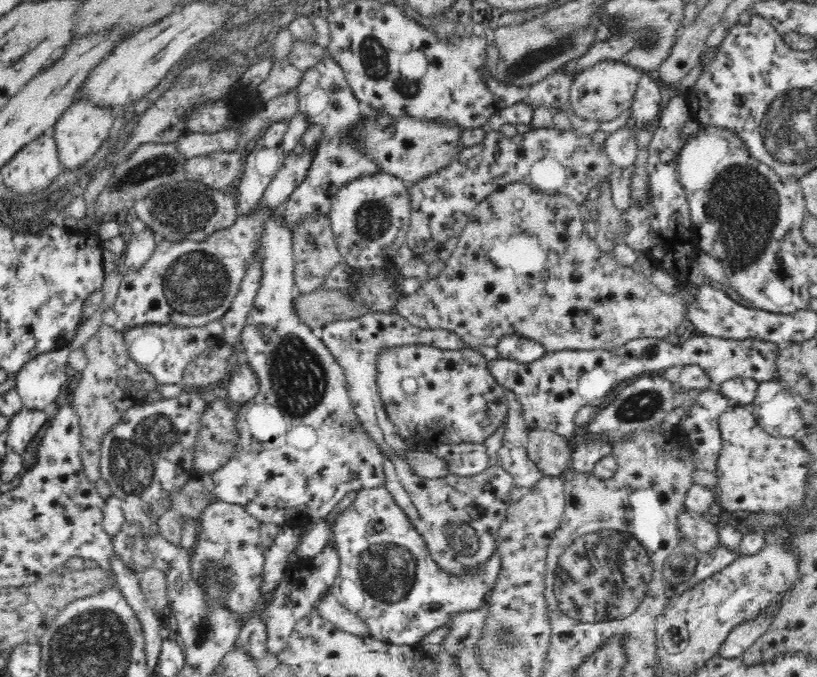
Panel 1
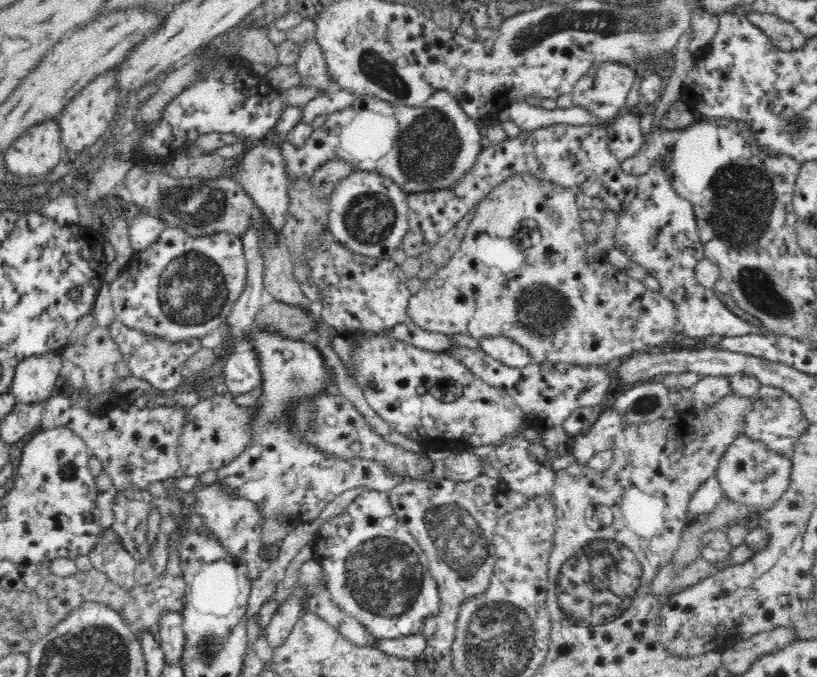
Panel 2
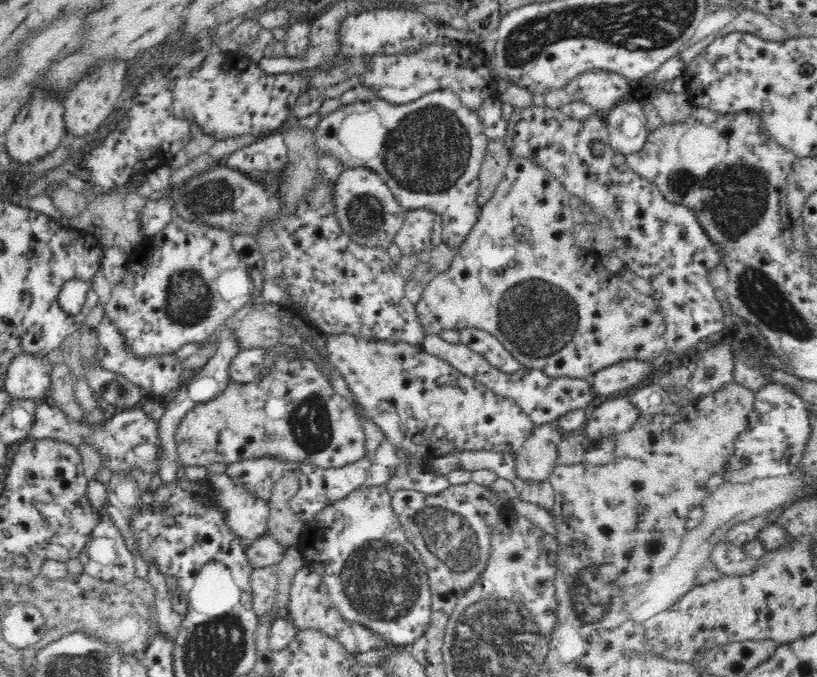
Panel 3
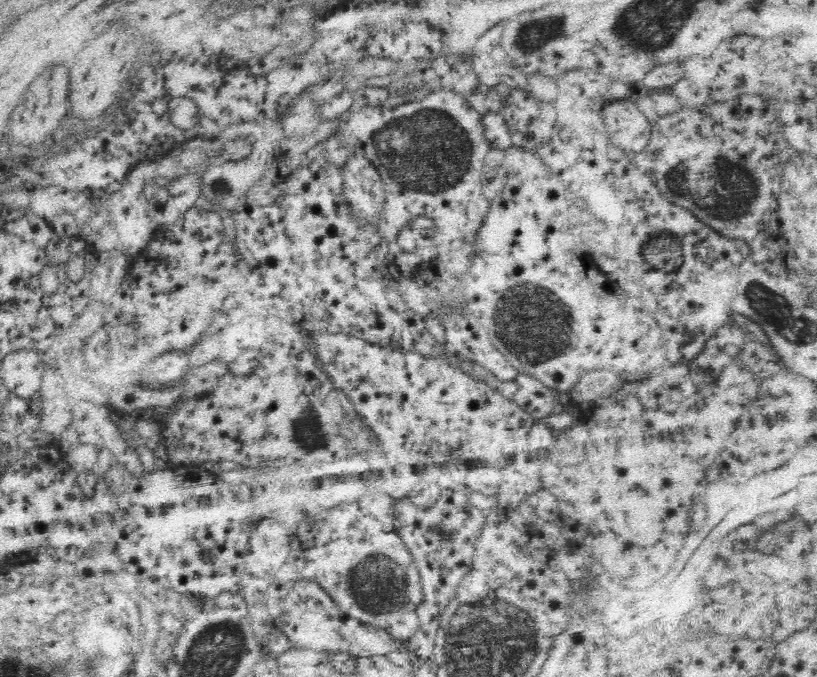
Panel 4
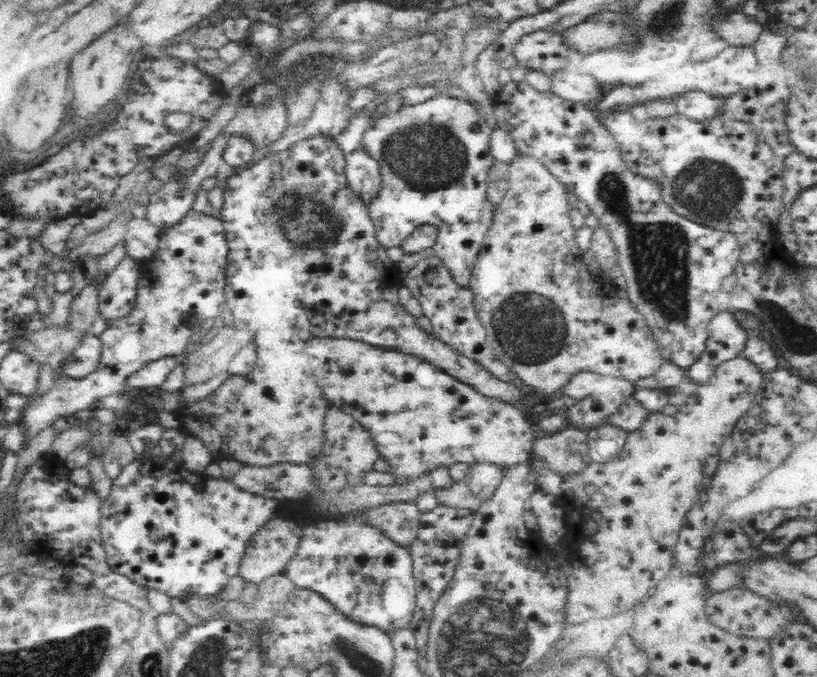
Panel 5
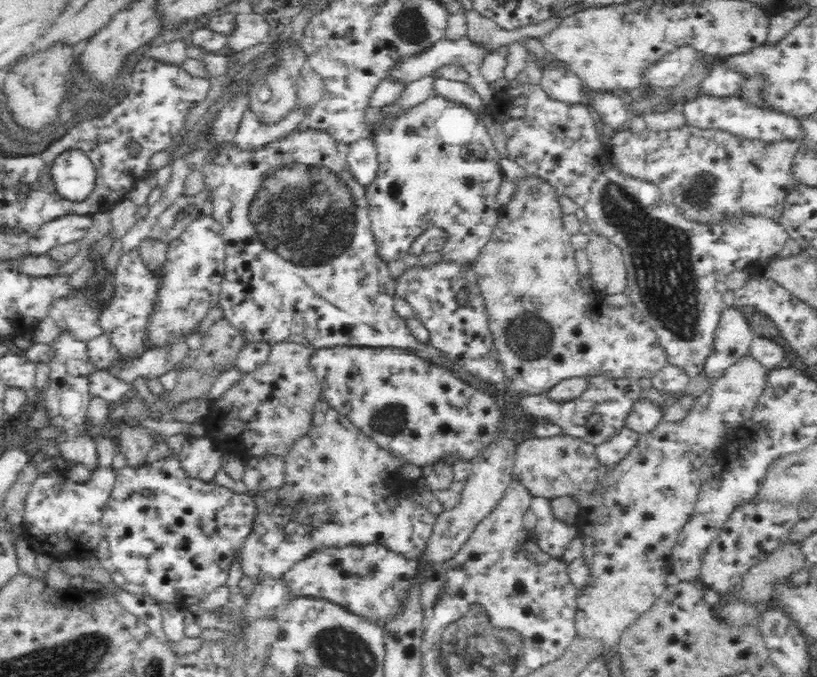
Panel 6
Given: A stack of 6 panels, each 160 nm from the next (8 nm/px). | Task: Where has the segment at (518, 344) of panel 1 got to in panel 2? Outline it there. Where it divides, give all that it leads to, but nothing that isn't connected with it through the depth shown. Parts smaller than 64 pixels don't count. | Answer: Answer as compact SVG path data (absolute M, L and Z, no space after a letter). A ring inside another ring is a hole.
M486 335L477 341L478 348L508 367L521 369L533 362L530 353L508 337Z

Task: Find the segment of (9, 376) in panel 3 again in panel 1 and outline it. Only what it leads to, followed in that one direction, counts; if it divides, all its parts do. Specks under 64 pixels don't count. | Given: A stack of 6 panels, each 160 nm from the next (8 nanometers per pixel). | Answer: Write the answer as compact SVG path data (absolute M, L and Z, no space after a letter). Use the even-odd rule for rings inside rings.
M68 346L36 356L14 376L14 388L24 407L49 410L56 398L71 386L66 377Z

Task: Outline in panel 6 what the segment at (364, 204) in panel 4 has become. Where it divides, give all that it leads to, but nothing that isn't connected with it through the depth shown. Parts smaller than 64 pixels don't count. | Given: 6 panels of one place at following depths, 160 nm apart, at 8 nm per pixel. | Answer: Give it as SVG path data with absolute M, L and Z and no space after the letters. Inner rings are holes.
M370 137L361 138L349 145L347 154L349 172L361 186L368 187L372 180L375 180L376 172L379 172L377 156L377 150Z

